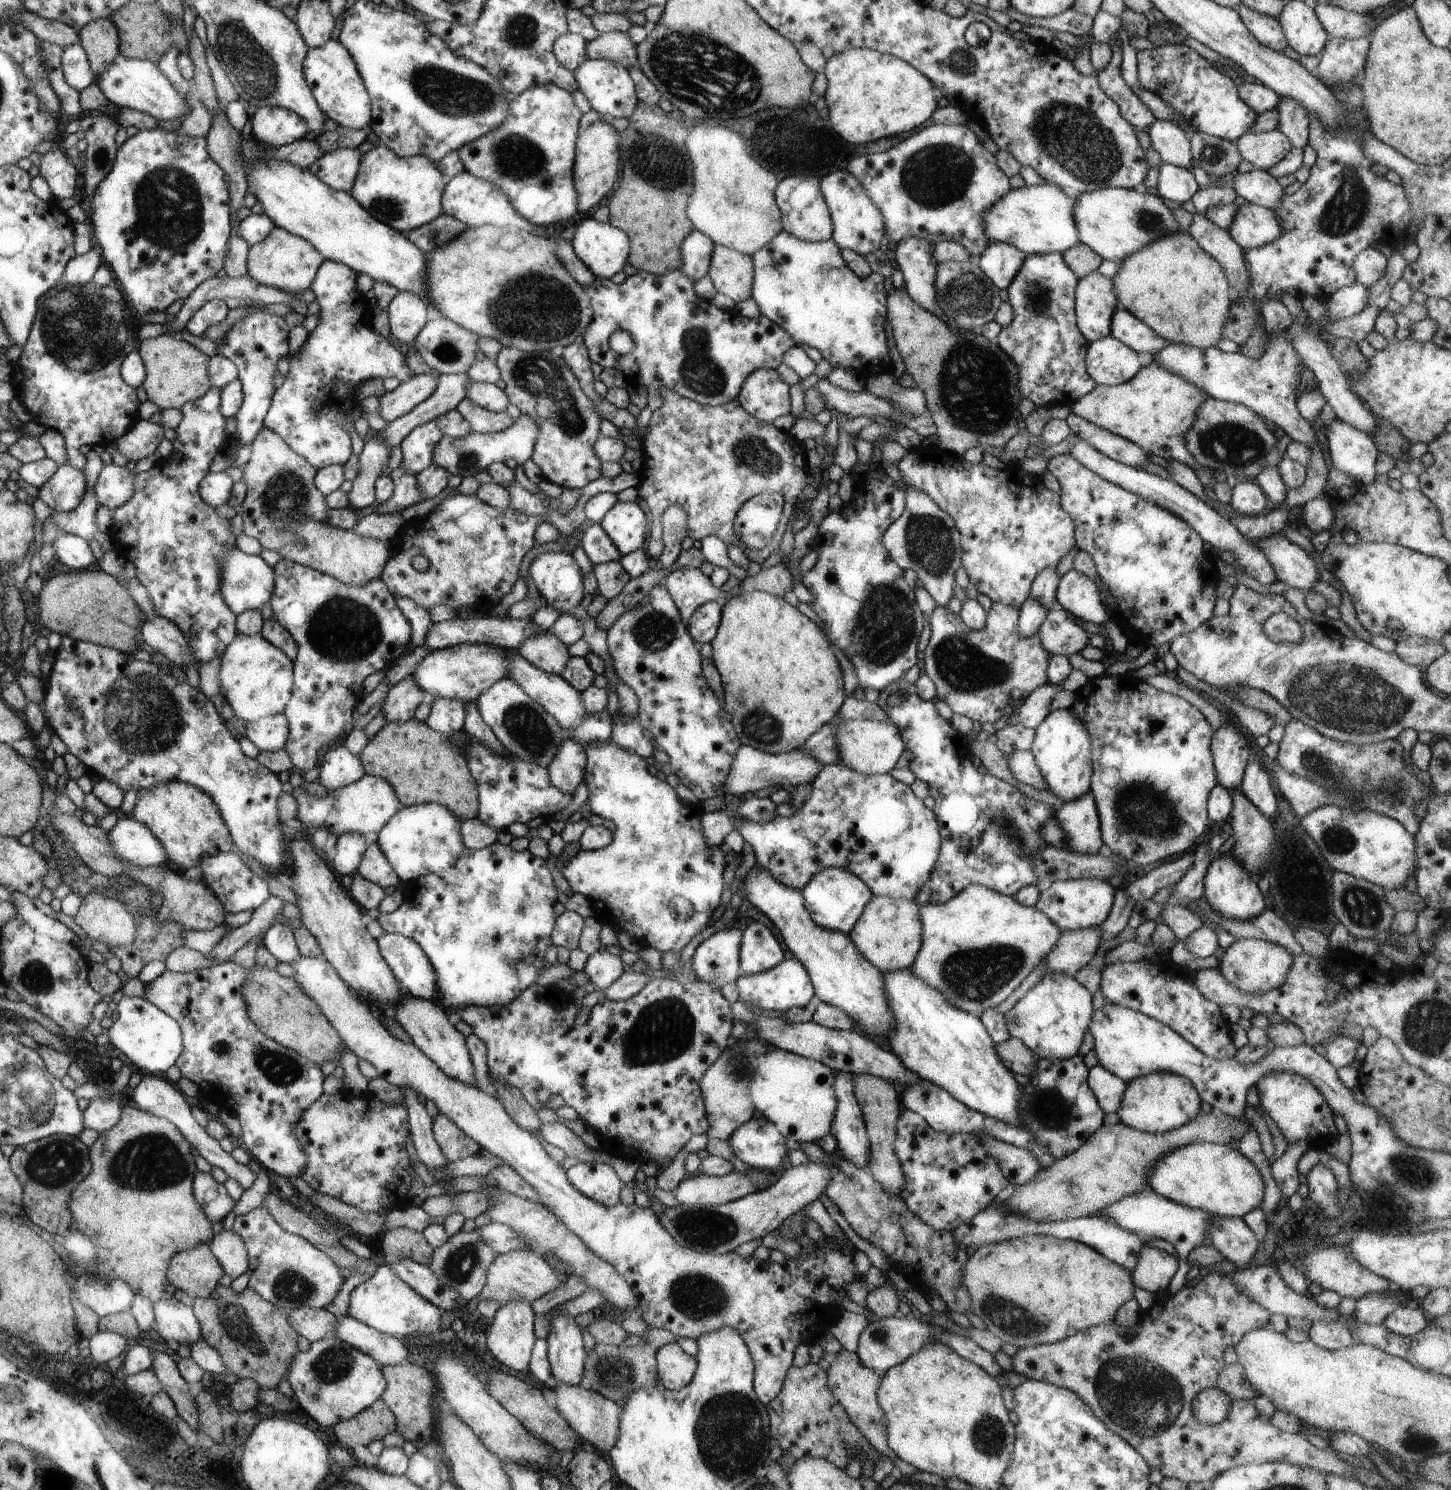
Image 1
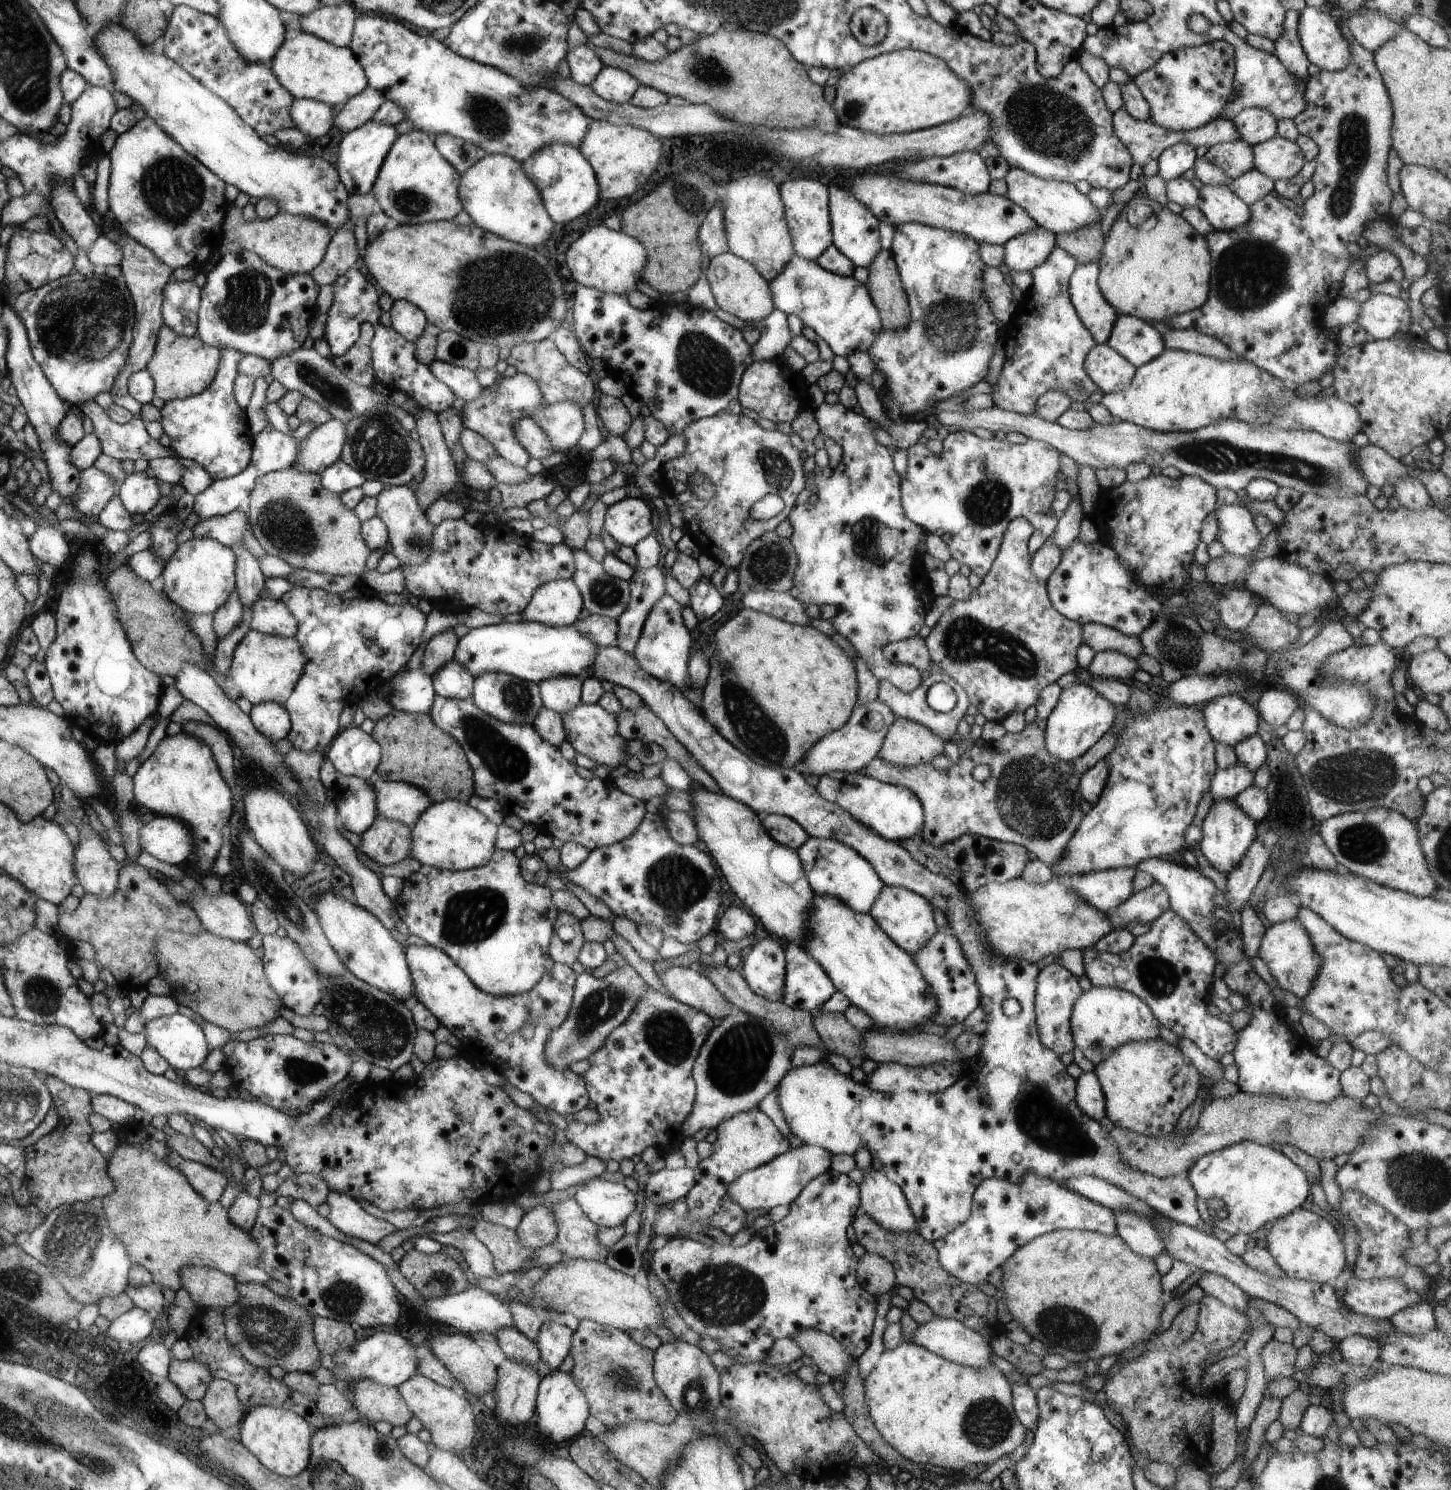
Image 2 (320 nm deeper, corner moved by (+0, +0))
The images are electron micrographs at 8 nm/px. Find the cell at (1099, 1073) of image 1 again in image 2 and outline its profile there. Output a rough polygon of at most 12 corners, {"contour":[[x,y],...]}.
{"contour":[[1096,1073],[1075,1081],[1079,1110],[1100,1122],[1105,1098]]}

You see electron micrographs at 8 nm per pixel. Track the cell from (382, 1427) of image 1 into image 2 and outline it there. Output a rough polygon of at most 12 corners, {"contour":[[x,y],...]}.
{"contour":[[362,1380],[352,1389],[362,1421],[402,1427],[413,1418],[398,1388]]}

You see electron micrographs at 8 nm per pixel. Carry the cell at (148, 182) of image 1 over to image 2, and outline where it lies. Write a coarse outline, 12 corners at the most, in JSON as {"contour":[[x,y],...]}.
{"contour":[[148,117],[108,154],[109,213],[173,271],[225,242],[224,181]]}

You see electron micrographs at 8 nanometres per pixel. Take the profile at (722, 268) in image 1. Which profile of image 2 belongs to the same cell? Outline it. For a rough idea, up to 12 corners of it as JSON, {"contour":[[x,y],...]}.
{"contour":[[728,251],[705,276],[716,304],[744,322],[774,312],[767,280]]}

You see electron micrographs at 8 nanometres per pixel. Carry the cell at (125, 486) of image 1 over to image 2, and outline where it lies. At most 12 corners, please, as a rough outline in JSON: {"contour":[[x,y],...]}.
{"contour":[[133,472],[122,482],[118,496],[138,519],[160,498],[157,481]]}

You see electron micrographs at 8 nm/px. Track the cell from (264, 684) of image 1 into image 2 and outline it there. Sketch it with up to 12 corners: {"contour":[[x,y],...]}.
{"contour":[[250,629],[232,678],[252,706],[284,706],[301,680],[296,638]]}

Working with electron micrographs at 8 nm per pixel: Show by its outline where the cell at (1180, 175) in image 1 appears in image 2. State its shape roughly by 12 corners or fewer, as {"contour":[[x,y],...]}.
{"contour":[[1189,144],[1168,147],[1157,158],[1164,180],[1193,168],[1196,151]]}

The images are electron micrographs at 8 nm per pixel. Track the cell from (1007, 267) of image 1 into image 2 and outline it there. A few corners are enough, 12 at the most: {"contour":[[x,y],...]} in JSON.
{"contour":[[1038,225],[1007,240],[1003,267],[1034,270],[1057,247]]}

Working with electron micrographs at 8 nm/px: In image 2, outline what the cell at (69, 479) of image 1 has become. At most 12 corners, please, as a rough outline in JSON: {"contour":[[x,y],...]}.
{"contour":[[91,467],[80,474],[72,506],[98,516],[116,496],[108,473]]}

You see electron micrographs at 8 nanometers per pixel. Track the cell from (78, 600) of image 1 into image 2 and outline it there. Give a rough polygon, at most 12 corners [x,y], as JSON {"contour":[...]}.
{"contour":[[121,565],[104,580],[133,653],[160,677],[204,664],[184,609]]}

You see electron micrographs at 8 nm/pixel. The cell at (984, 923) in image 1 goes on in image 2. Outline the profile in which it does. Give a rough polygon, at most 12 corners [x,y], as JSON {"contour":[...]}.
{"contour":[[1060,878],[968,891],[995,955],[1092,948],[1111,918]]}

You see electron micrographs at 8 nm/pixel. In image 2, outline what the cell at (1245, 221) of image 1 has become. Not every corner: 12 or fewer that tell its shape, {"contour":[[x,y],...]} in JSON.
{"contour":[[1203,185],[1197,207],[1214,229],[1238,228],[1250,207],[1229,185]]}

